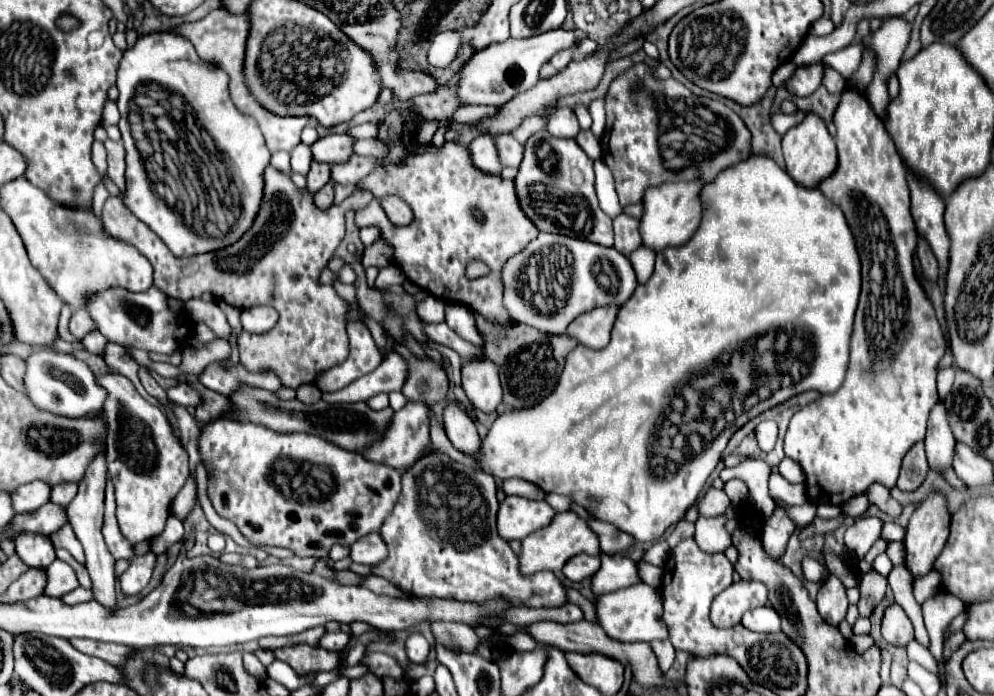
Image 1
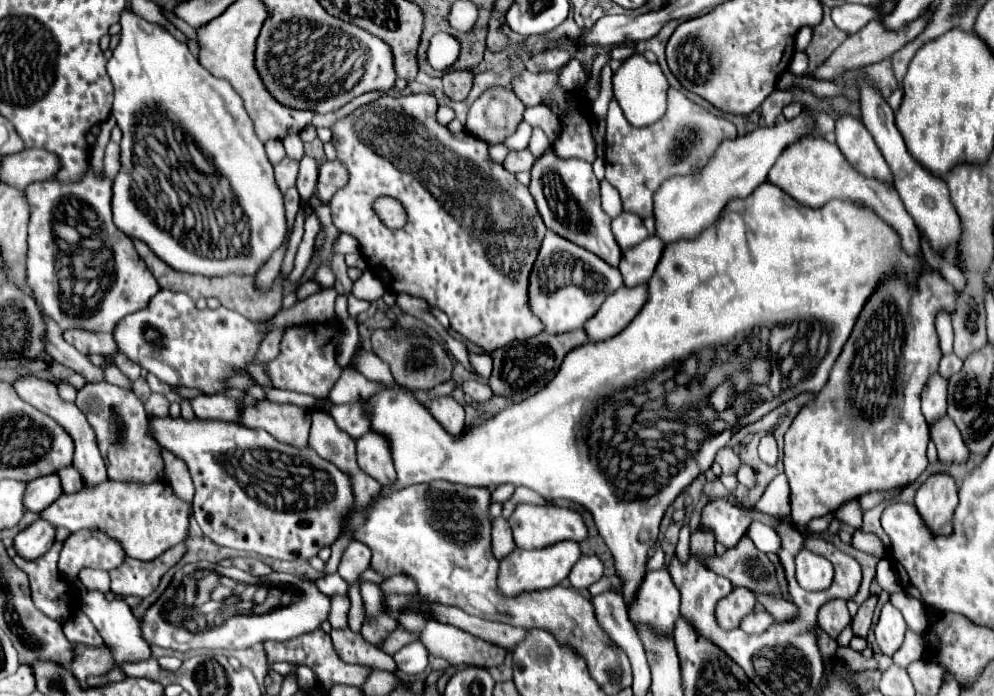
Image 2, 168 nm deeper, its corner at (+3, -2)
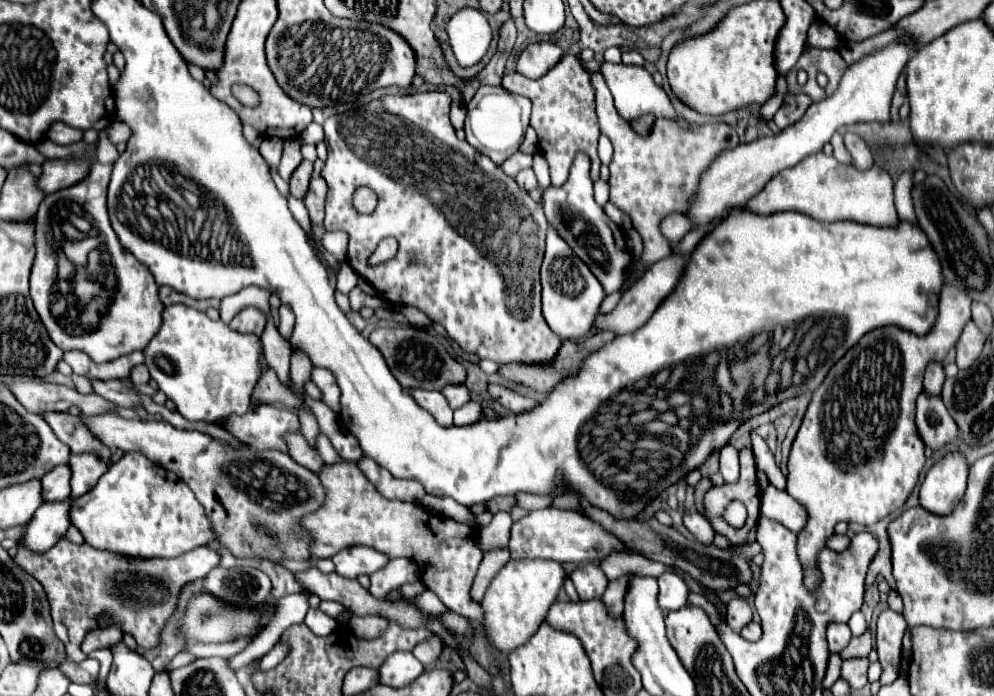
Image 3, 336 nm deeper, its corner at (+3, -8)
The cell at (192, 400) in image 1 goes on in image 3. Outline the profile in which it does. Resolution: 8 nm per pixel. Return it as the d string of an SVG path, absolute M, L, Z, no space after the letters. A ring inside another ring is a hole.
M259 404L253 410L247 410L247 414L231 418L227 426L223 426L229 434L233 434L239 442L247 442L253 448L275 448L287 452L287 446L283 442L283 418L285 418L285 432L299 430L299 418L293 410L281 410L269 404Z

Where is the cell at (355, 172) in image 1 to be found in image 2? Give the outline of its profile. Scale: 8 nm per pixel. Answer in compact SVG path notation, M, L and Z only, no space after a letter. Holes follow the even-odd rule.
M327 160L319 166L319 180L317 180L315 196L323 204L329 204L329 200L333 198L337 188L341 188L343 184L347 184L347 170L343 170L343 166L337 160L335 162Z

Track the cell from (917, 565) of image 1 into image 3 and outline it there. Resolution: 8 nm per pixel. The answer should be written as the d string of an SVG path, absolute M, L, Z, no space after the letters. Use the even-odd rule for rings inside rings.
M951 452L943 460L939 460L927 472L921 484L919 490L921 506L931 514L939 516L951 514L965 494L967 470L969 466L959 452Z

